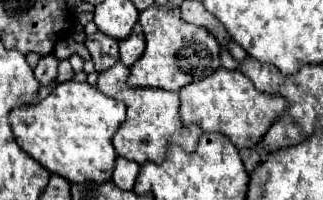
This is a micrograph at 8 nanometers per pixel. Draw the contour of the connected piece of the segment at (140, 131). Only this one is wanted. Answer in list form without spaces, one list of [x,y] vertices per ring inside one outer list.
[[[114,64],[114,68],[108,68],[106,72],[98,74],[98,88],[114,96],[116,100],[120,98],[126,104],[126,120],[114,134],[114,148],[118,156],[124,156],[128,160],[134,160],[138,164],[144,164],[146,160],[152,162],[162,162],[166,154],[168,144],[178,144],[186,152],[194,152],[198,138],[202,136],[202,130],[198,126],[184,126],[180,120],[178,108],[178,94],[174,92],[162,92],[158,88],[128,88],[126,86],[126,76],[128,68],[124,64]]]

